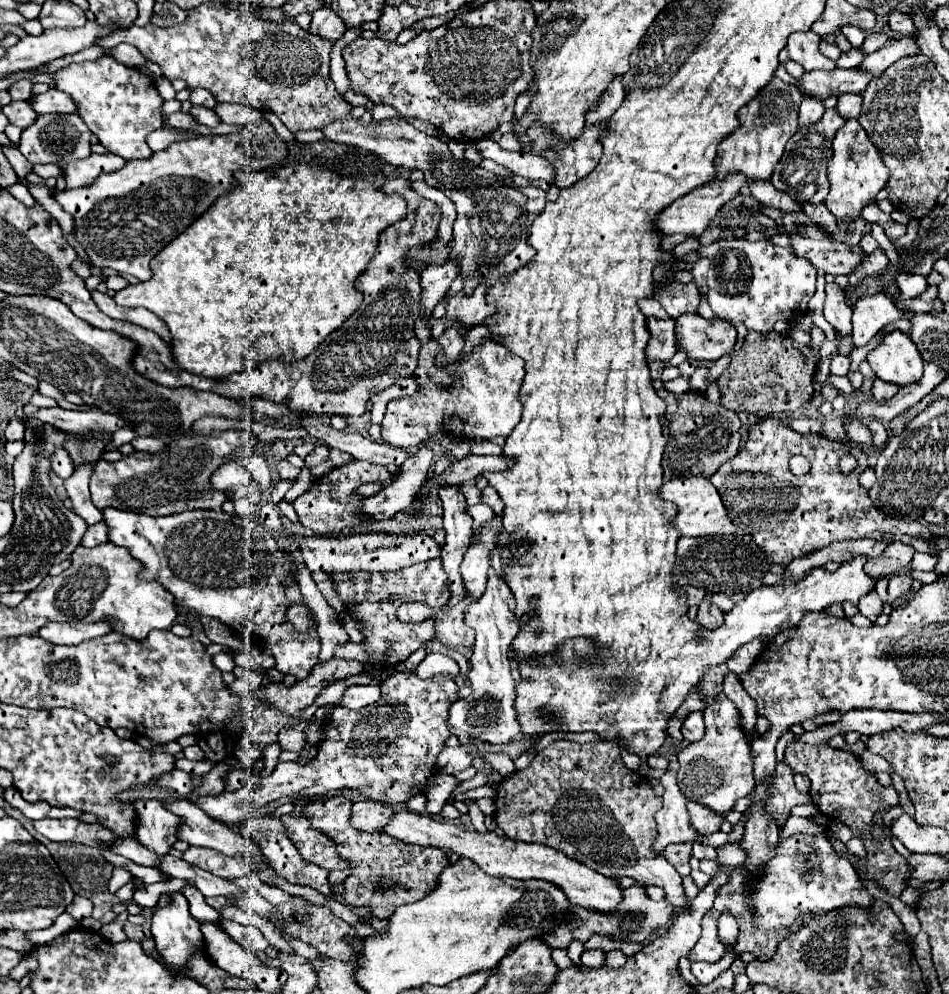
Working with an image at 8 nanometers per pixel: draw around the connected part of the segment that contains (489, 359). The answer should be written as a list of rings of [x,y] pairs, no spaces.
[[[430,339],[422,345],[418,369],[414,373],[414,379],[422,389],[412,397],[388,403],[382,421],[382,439],[392,447],[412,449],[436,433],[454,433],[464,439],[508,437],[522,415],[522,403],[518,401],[518,389],[524,377],[522,359],[490,339],[482,339],[466,361],[456,361],[444,369],[434,365],[438,353],[438,341]]]

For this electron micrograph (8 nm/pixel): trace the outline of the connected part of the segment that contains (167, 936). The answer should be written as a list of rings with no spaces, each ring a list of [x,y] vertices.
[[[180,891],[166,895],[170,903],[166,907],[154,909],[152,935],[162,959],[182,967],[186,957],[204,945],[204,937],[200,923],[188,913],[186,897]]]

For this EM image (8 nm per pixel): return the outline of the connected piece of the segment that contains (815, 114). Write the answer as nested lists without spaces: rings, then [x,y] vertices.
[[[804,97],[802,103],[800,103],[800,107],[798,107],[798,127],[800,129],[810,127],[816,121],[820,121],[822,115],[824,115],[822,101],[814,101],[812,97]]]

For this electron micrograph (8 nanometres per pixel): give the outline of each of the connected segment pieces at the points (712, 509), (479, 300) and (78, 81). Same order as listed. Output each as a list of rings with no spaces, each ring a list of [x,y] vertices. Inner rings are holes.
[[[706,477],[674,479],[670,483],[666,481],[660,489],[660,497],[678,505],[678,517],[674,517],[674,525],[678,525],[682,535],[706,537],[706,535],[732,535],[736,531],[736,525],[730,521],[716,487]]]
[[[476,289],[470,297],[466,297],[460,291],[454,297],[450,297],[444,319],[450,323],[458,323],[462,329],[472,329],[474,325],[480,325],[494,311],[496,305],[486,303],[486,289]]]
[[[100,57],[96,61],[86,61],[80,65],[70,65],[52,75],[56,89],[70,93],[78,105],[78,113],[88,129],[98,137],[98,143],[126,161],[148,159],[152,155],[144,137],[150,131],[162,127],[162,103],[154,79],[146,77],[138,69],[126,67],[112,57]]]

